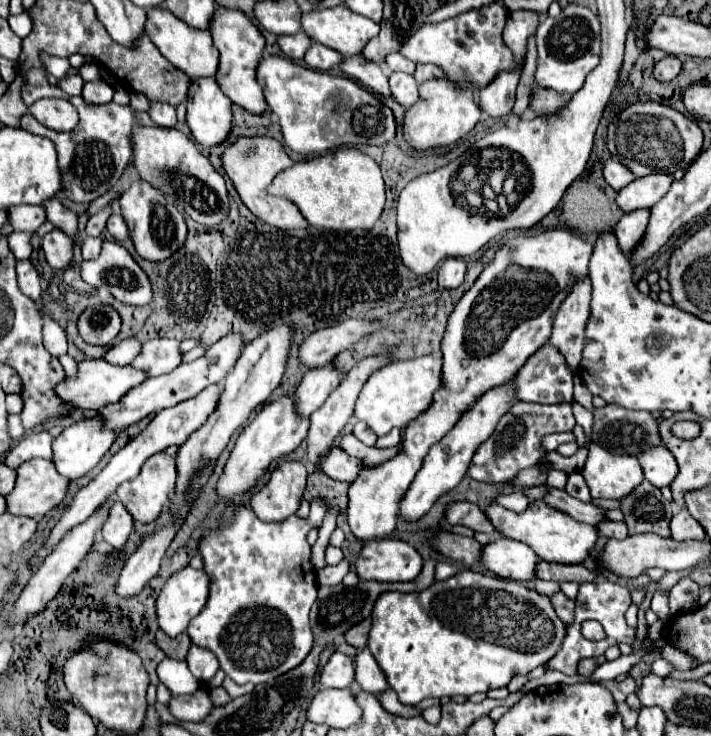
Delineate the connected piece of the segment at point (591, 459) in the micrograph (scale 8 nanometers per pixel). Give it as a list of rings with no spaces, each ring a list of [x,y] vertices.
[[[596,443],[590,445],[588,459],[580,473],[590,495],[598,499],[620,499],[644,479],[636,457],[614,455]]]

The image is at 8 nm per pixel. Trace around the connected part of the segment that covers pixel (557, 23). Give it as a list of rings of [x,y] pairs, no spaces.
[[[570,5],[562,9],[558,17],[546,17],[536,31],[536,73],[534,83],[544,89],[554,89],[558,93],[574,95],[582,85],[586,75],[600,61],[600,23],[598,17],[580,5]]]

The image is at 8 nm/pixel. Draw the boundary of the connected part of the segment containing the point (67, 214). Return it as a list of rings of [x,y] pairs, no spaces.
[[[52,197],[52,201],[44,201],[44,213],[50,223],[54,223],[58,229],[62,229],[68,237],[74,239],[76,235],[76,225],[78,225],[78,215],[70,209],[66,209],[58,197]]]

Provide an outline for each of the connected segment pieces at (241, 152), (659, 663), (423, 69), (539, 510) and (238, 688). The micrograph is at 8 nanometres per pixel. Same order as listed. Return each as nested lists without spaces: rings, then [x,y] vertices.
[[[240,137],[240,141],[226,147],[226,151],[222,155],[222,163],[224,163],[224,171],[232,179],[240,199],[260,221],[264,221],[272,227],[278,227],[278,229],[306,229],[308,227],[308,221],[302,217],[300,209],[290,199],[270,195],[266,189],[278,173],[282,173],[284,169],[294,165],[294,161],[286,155],[284,147],[276,139]]]
[[[661,657],[656,658],[651,665],[652,673],[661,677],[668,676],[674,670],[673,665]]]
[[[418,63],[416,65],[416,73],[414,73],[414,79],[418,83],[424,83],[432,77],[444,77],[444,71],[438,67],[438,65],[428,65],[428,63]]]
[[[532,501],[524,513],[512,513],[512,511],[492,503],[486,507],[486,515],[490,517],[490,521],[496,525],[496,529],[504,537],[510,537],[510,539],[530,545],[538,553],[540,559],[550,561],[550,563],[564,563],[564,565],[584,563],[590,557],[590,553],[596,545],[596,539],[598,539],[596,527],[578,523],[570,515],[560,513],[542,501]]]
[[[225,677],[222,686],[224,687],[224,689],[226,689],[226,691],[232,698],[252,693],[252,691],[254,691],[255,688],[255,686],[251,683],[247,683],[245,685],[239,685],[234,681],[232,681],[229,677]]]

